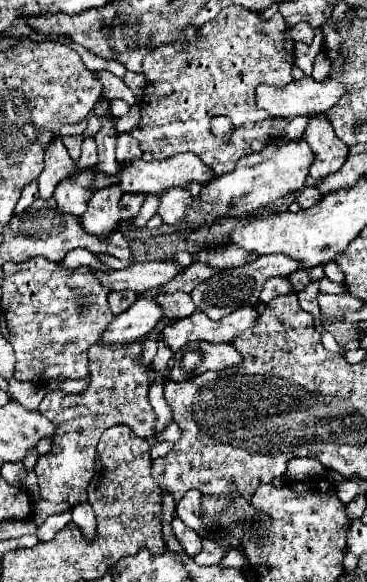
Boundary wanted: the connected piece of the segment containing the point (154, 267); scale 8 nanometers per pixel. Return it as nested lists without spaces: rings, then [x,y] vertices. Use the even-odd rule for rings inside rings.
[[[151,260],[151,262],[135,262],[125,270],[95,272],[95,274],[101,278],[103,286],[109,286],[109,290],[133,290],[139,294],[167,284],[181,272],[183,266],[179,266],[173,260]]]

